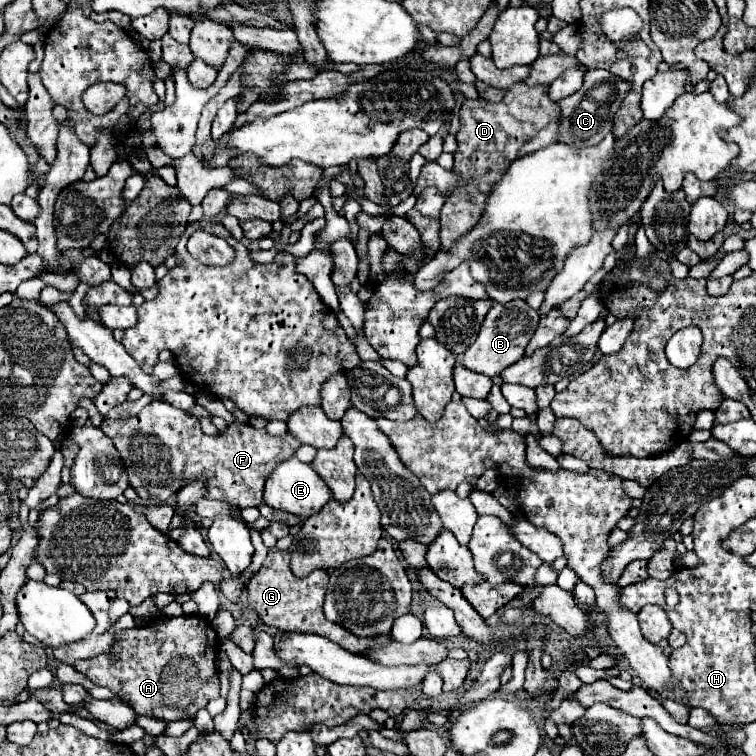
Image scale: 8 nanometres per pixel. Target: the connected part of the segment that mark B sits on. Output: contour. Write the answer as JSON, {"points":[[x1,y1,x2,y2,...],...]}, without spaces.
{"points":[[515,300,515,302,507,302,507,304,493,304,483,320,483,326,477,334,477,340,461,356,463,366,471,372,479,372,489,378,499,376,507,366,515,364,517,360,521,360,525,356,525,346,529,344,531,336,535,334,537,324,539,324,539,314,537,314,537,310,529,308,525,300]]}

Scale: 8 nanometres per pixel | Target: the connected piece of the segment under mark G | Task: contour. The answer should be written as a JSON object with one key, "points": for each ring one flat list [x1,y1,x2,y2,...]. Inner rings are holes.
{"points":[[269,548,267,560,263,562,261,570,247,584,249,606,259,614,259,618,265,624,275,626,279,630,287,630,287,632,311,632,311,634,325,636,331,642,341,644,351,654,359,654,359,652,363,652,363,648,371,648,371,644,387,644,387,640,391,640,391,634,359,638,359,636,347,632,345,628,339,628,339,624,327,622,327,618,323,614,323,600,325,600,325,592,327,592,327,572,315,570,305,578,295,578,289,568,289,558,291,556,287,552]]}

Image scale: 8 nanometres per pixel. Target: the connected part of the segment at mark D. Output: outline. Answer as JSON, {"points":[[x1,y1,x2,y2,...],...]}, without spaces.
{"points":[[519,82,513,84,509,88,509,92,505,94,505,98,497,104,487,102,487,100,465,100,463,108,461,108,461,128,457,132,457,150,455,150,455,172,459,172,459,176,463,176,463,188,459,188,459,192,455,192,455,196,449,196,441,208,441,248,449,250,451,244,467,234,481,218,483,208,485,208,485,200,491,192,491,188,495,186,495,182,501,180,503,172,509,168,509,164,517,158,521,158,523,154,531,154,535,150,541,150,549,144,553,144,559,138,559,106,549,98,547,94,549,86,533,86,527,88,527,84]]}

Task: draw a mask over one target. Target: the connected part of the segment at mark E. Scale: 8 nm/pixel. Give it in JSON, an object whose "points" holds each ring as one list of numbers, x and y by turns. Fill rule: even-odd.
{"points":[[289,458,289,460,281,462,275,468,275,472,269,476,269,480,265,484,265,496,263,496,263,500,271,508,285,510,285,512,297,514,301,518,309,518,315,512,319,512,331,500,331,490,327,488,327,484,323,484,323,480,319,478,319,474,309,464,303,464,297,458]]}

